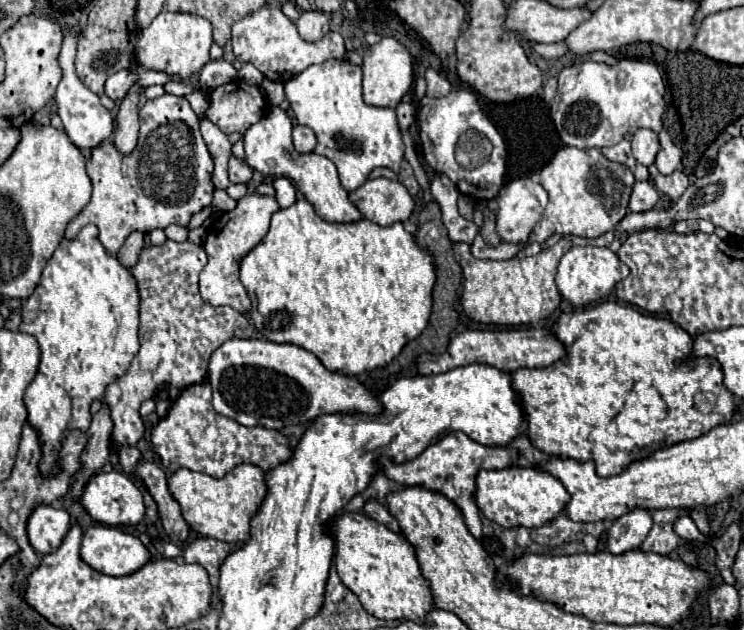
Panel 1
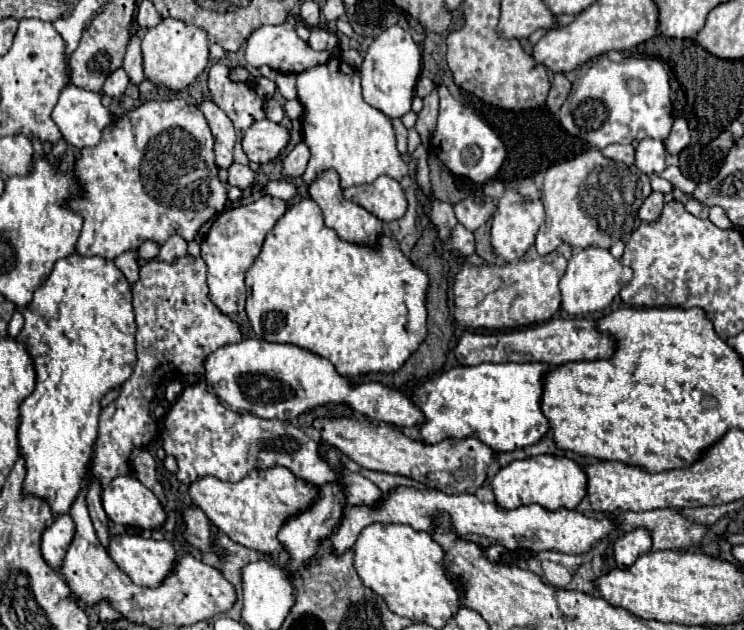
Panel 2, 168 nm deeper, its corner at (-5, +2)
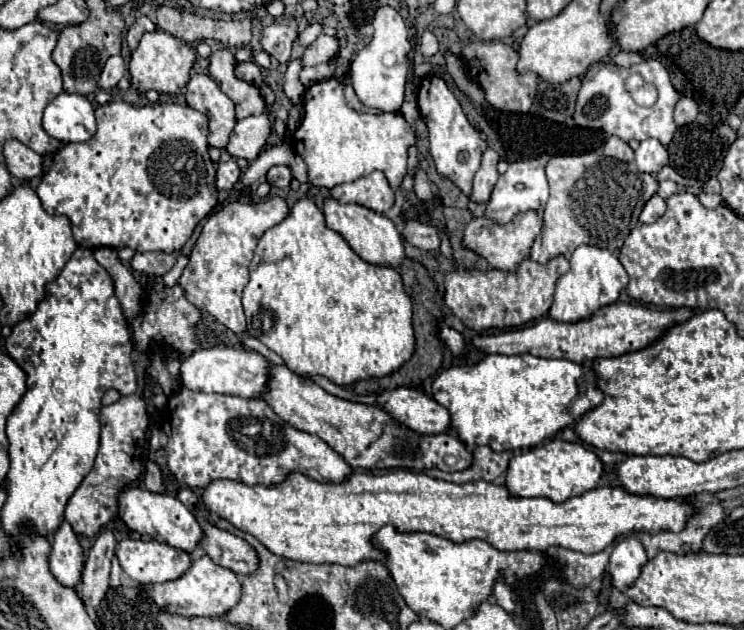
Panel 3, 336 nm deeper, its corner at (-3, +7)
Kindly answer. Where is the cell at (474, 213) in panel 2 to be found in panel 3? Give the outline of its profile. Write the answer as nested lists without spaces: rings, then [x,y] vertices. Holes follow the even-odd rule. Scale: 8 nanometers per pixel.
[[[486,148],[484,154],[482,154],[482,164],[474,176],[474,188],[472,188],[472,194],[470,198],[472,200],[480,200],[480,202],[488,202],[490,200],[490,194],[492,194],[492,188],[498,180],[498,170],[496,170],[496,164],[498,164],[498,152],[494,148]]]

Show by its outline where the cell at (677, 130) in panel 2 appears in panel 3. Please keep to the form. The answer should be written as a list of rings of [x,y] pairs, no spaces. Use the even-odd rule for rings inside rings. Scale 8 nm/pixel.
[[[684,96],[678,104],[676,104],[676,110],[674,110],[674,120],[678,126],[684,126],[684,124],[690,124],[694,122],[698,114],[698,102],[690,96]]]

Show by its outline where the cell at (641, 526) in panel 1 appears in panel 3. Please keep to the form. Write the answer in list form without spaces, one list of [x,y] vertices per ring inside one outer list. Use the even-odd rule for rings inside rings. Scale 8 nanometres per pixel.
[[[624,538],[614,546],[610,556],[608,572],[612,576],[612,586],[620,592],[626,592],[640,576],[642,566],[648,562],[646,550],[636,538]]]

